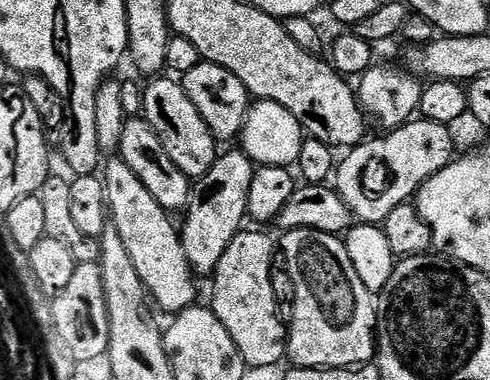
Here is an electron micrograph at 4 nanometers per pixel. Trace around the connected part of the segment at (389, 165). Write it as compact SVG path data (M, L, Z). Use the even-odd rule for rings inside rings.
M421 117L406 123L395 131L383 134L374 144L363 141L351 147L341 156L336 167L336 190L346 202L351 216L359 224L380 225L396 209L396 205L409 203L424 181L428 181L440 169L455 158L451 128L445 123L434 123Z

